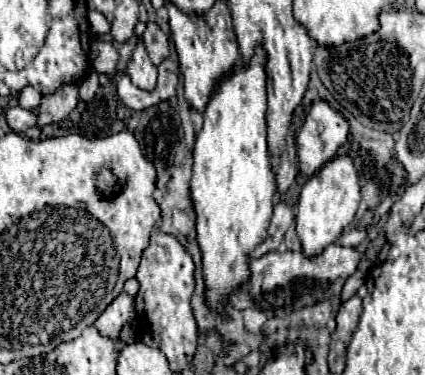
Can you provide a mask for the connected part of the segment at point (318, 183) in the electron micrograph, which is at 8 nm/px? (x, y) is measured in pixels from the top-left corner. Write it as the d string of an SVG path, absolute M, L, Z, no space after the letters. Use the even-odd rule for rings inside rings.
M347 153L333 157L313 177L309 177L301 189L295 217L297 235L303 243L303 251L307 255L317 255L319 251L323 251L323 247L335 243L343 229L353 221L359 199L359 175L353 159Z

